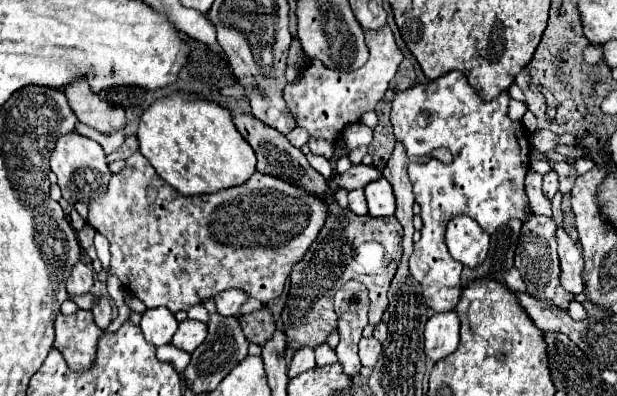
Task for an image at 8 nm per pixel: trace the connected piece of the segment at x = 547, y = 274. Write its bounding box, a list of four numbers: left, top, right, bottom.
[516,216,574,308]

